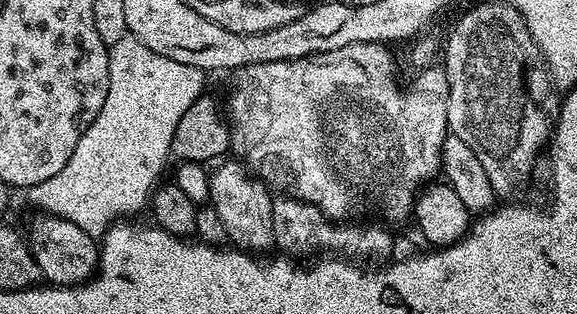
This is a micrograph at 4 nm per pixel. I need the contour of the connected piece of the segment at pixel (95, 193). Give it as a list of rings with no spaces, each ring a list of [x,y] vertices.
[[[137,40],[117,42],[109,47],[110,79],[108,80],[108,100],[104,100],[104,108],[100,108],[100,116],[90,122],[90,127],[83,132],[76,144],[76,152],[48,180],[29,187],[30,202],[39,206],[46,216],[57,216],[76,224],[84,232],[88,232],[96,240],[101,239],[111,226],[127,216],[134,216],[138,209],[149,203],[156,187],[158,177],[166,166],[166,158],[171,157],[170,145],[176,132],[176,124],[180,124],[180,116],[192,108],[198,98],[203,97],[202,78],[204,71],[192,68],[192,64],[179,64],[177,60],[168,60],[168,56],[160,56],[160,52],[152,52],[145,44]]]

